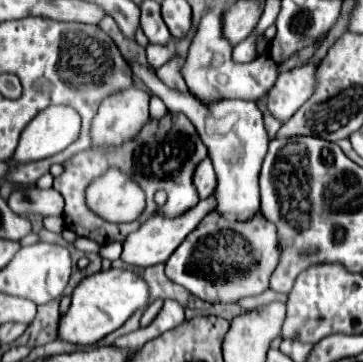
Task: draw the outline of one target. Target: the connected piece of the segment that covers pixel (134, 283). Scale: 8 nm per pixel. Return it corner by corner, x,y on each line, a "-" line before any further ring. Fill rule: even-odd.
109,268
81,280
73,290
69,312
59,322
59,338
73,344
95,344
113,330
121,328
137,310
149,306
147,282
129,268

